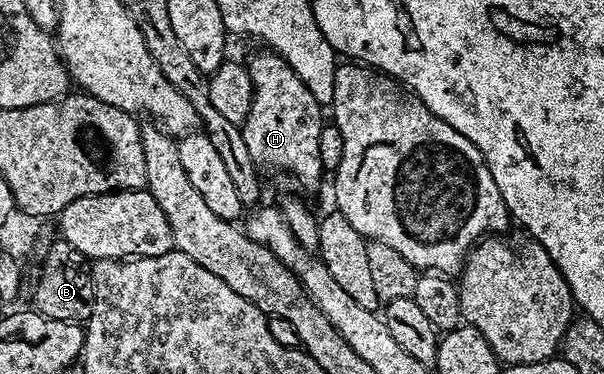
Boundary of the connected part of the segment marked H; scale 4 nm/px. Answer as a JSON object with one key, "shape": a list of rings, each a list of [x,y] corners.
{"shape":[[[260,51],[246,61],[254,87],[254,103],[246,115],[242,130],[247,150],[261,170],[277,169],[289,173],[304,189],[312,189],[325,172],[318,155],[318,139],[326,118],[320,114],[322,103],[310,95],[310,87],[278,54]]]}

